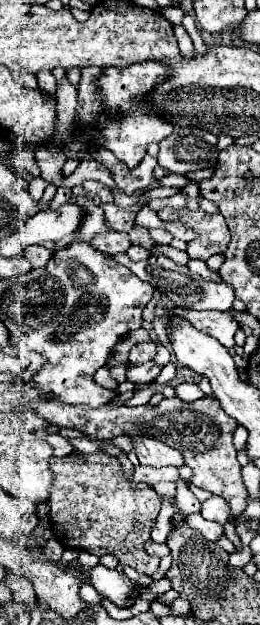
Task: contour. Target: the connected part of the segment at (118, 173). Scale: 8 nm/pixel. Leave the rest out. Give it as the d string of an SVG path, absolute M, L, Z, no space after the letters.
M99 147L97 151L93 151L93 159L99 161L101 165L105 165L105 167L111 171L111 175L113 175L113 179L115 179L115 185L117 185L123 193L127 193L127 195L133 195L135 191L145 189L147 185L151 185L151 183L155 181L153 169L155 169L155 165L157 165L157 159L151 157L151 155L147 155L147 157L139 163L137 169L125 167L125 163L121 163L111 151L101 149L101 147Z

